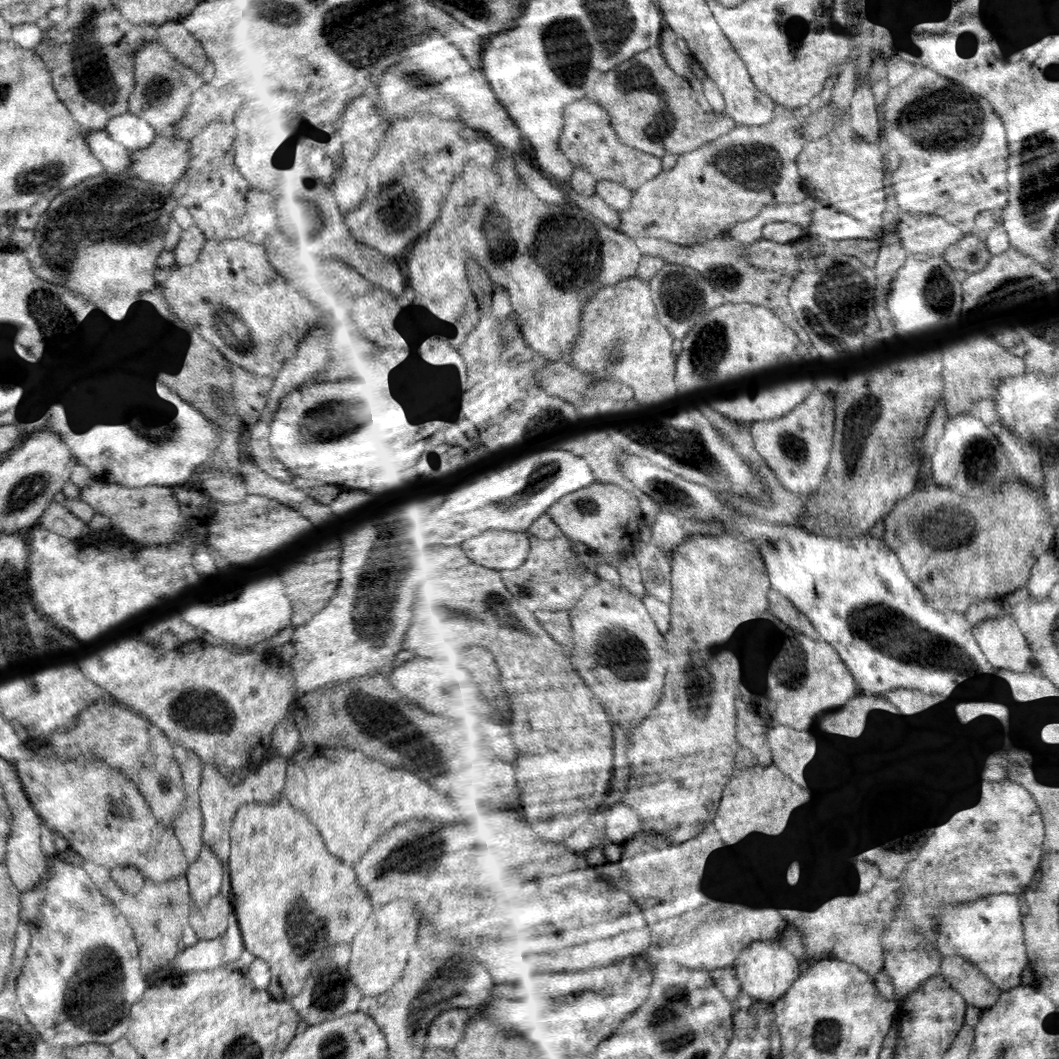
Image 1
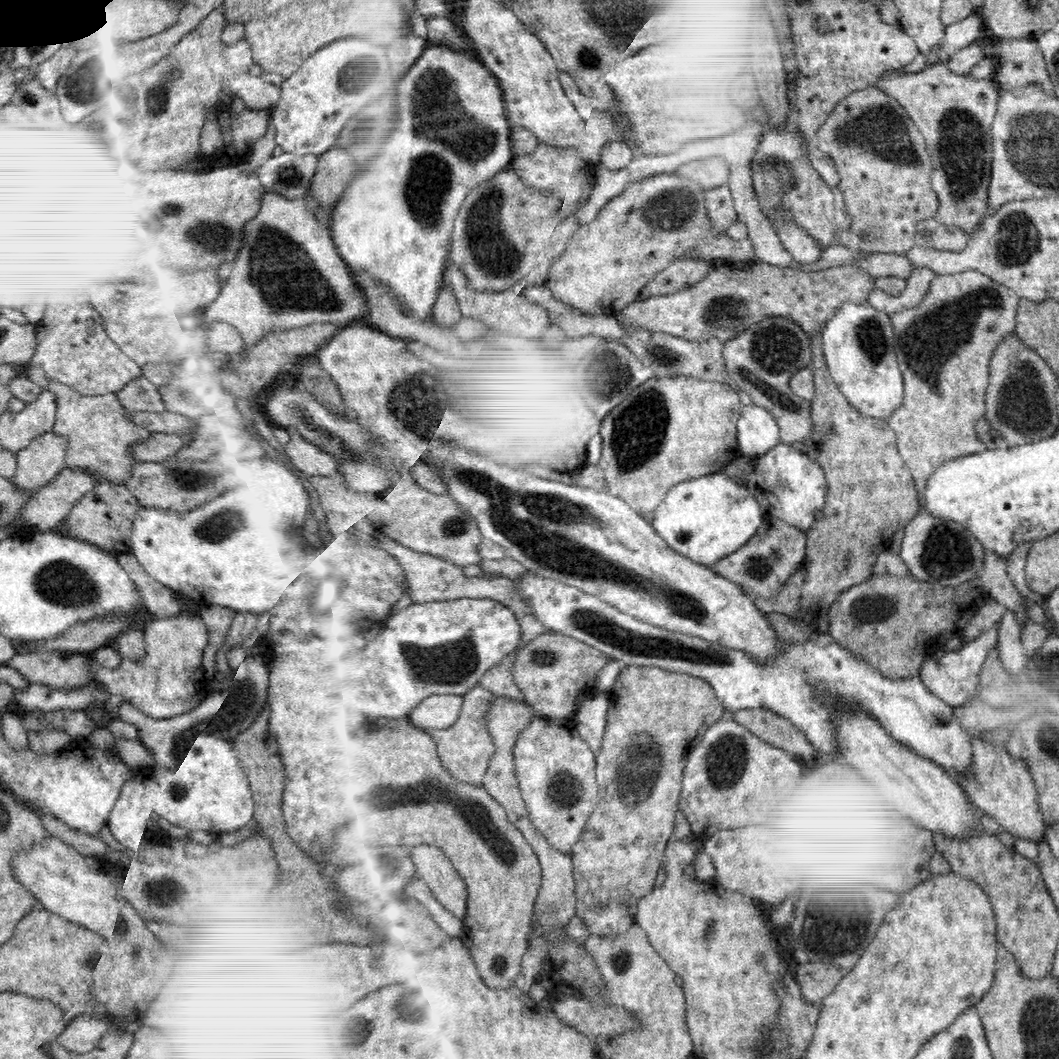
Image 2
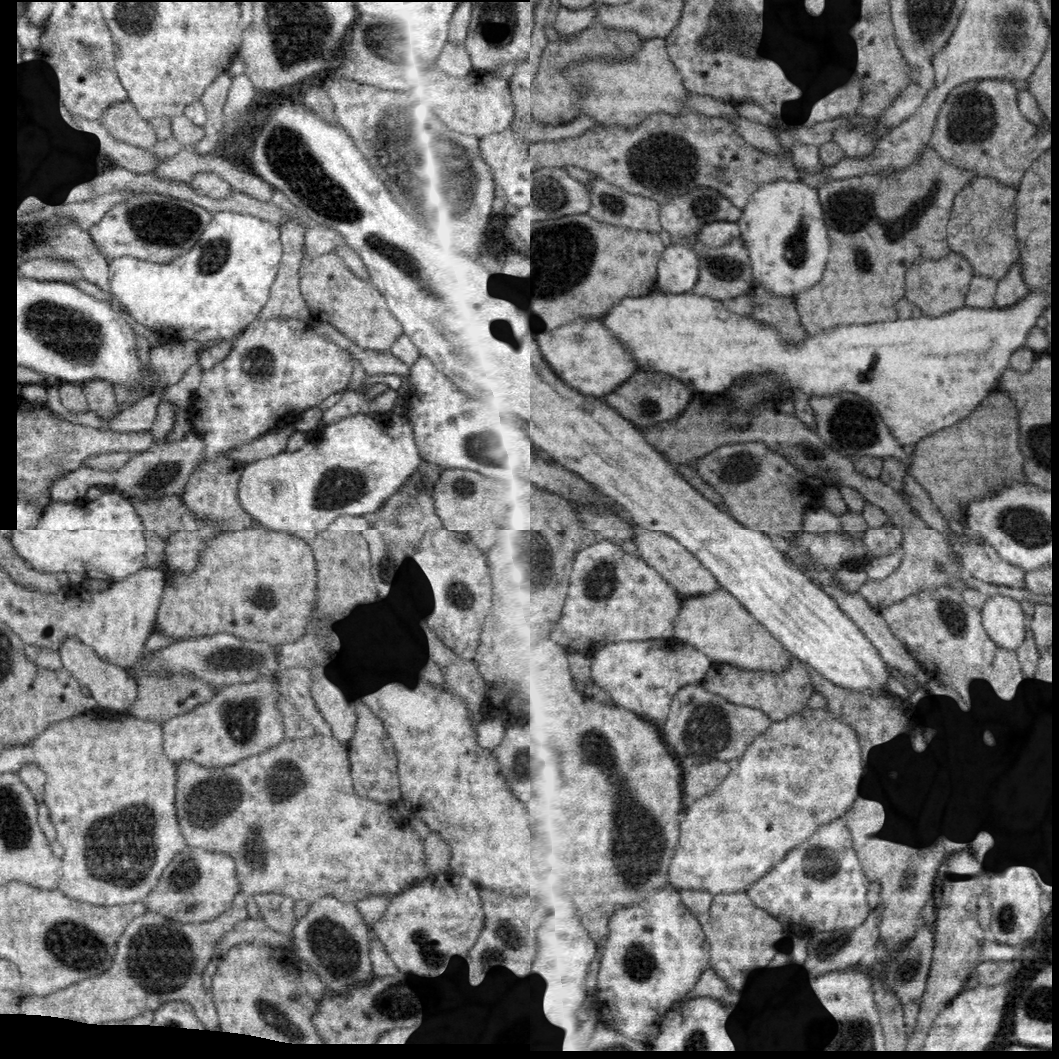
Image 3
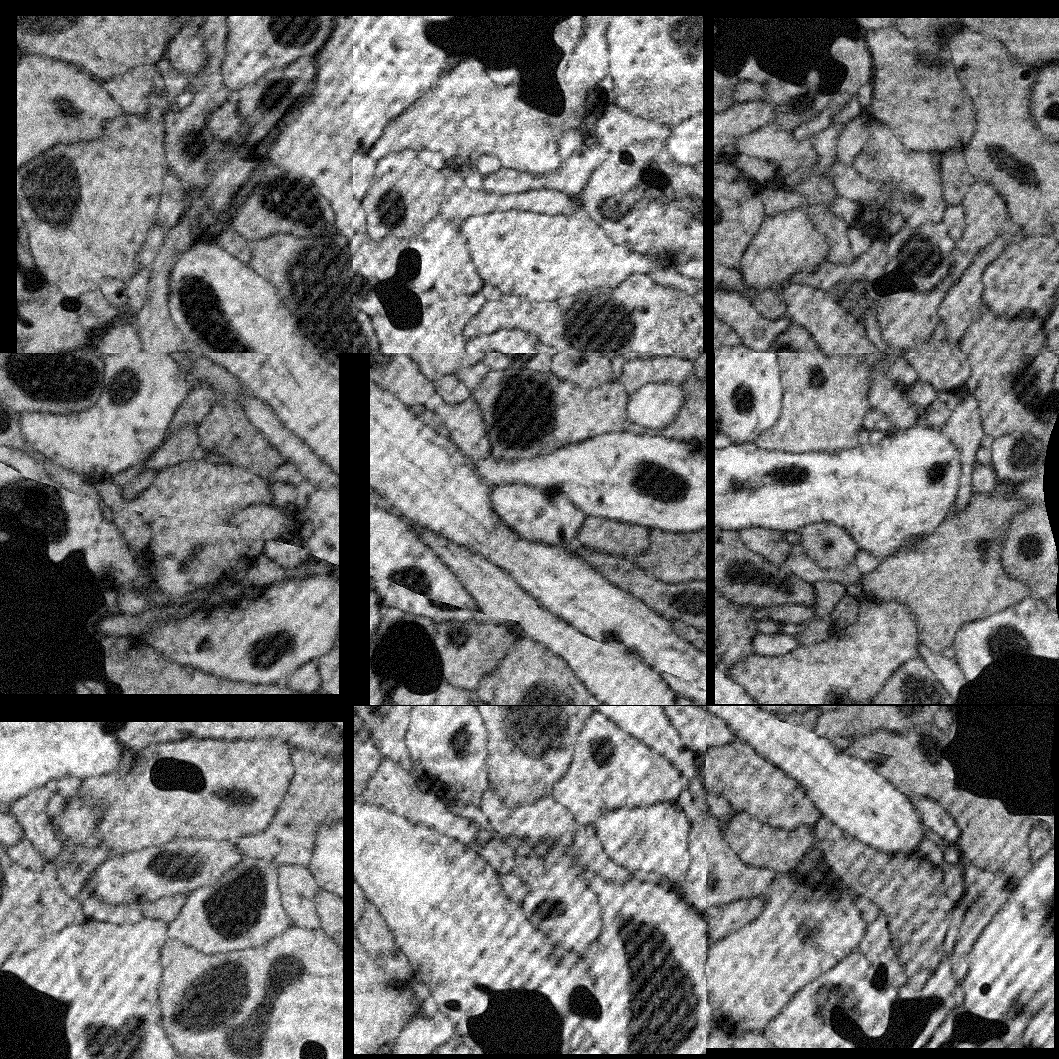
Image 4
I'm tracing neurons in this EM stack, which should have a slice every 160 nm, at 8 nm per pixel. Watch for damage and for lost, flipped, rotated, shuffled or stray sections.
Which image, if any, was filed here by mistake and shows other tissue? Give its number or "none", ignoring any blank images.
none

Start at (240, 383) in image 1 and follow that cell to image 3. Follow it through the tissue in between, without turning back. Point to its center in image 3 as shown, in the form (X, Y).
(42, 269)

